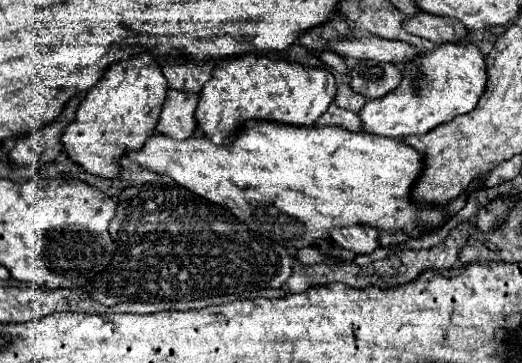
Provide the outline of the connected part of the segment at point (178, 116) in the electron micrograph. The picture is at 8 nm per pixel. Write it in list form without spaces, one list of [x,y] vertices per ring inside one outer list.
[[[168,92],[156,132],[170,136],[174,140],[188,140],[190,136],[194,136],[196,104],[198,104],[198,96],[184,96],[182,92]]]

